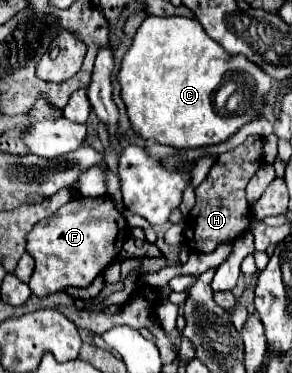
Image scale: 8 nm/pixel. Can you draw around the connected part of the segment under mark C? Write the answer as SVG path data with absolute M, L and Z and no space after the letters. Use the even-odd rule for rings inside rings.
M148 16L134 36L118 76L122 84L122 100L128 108L134 132L144 140L152 138L174 148L202 148L226 142L236 130L260 116L266 104L266 94L274 84L274 80L258 64L252 64L246 56L230 56L222 44L204 32L196 18L184 16ZM228 82L232 82L236 90L226 104L216 106L216 92Z

